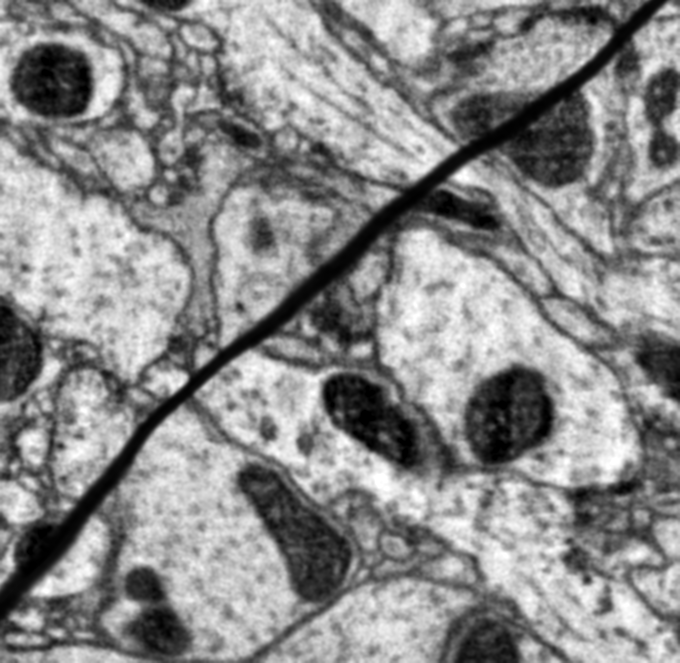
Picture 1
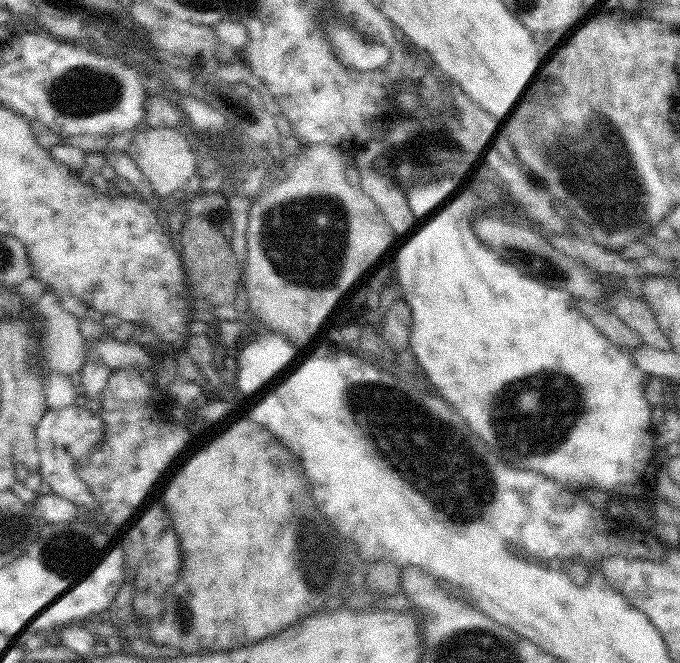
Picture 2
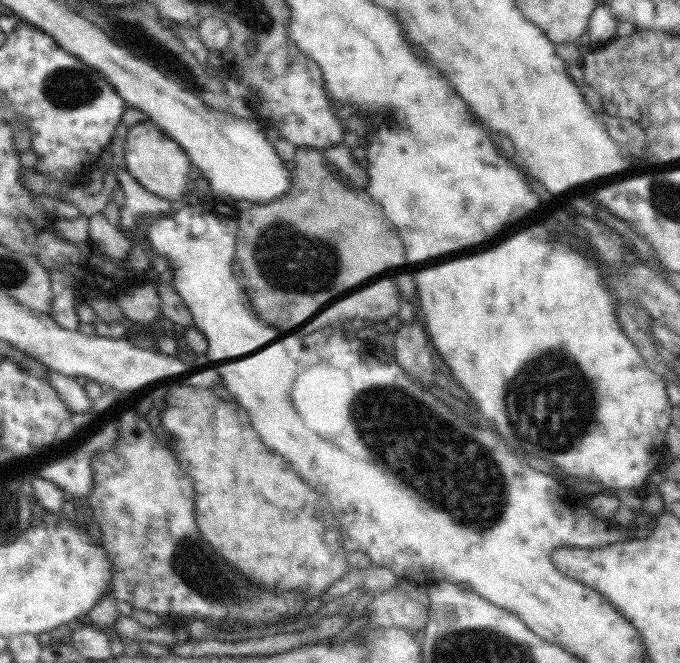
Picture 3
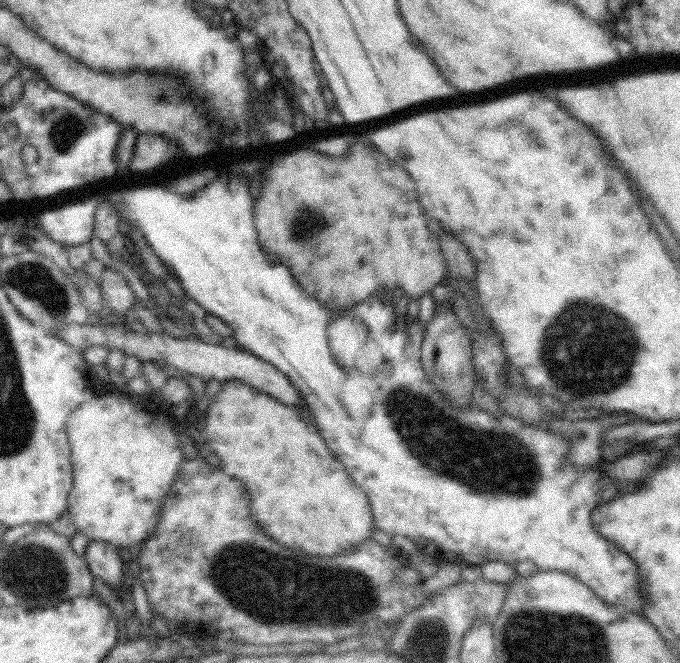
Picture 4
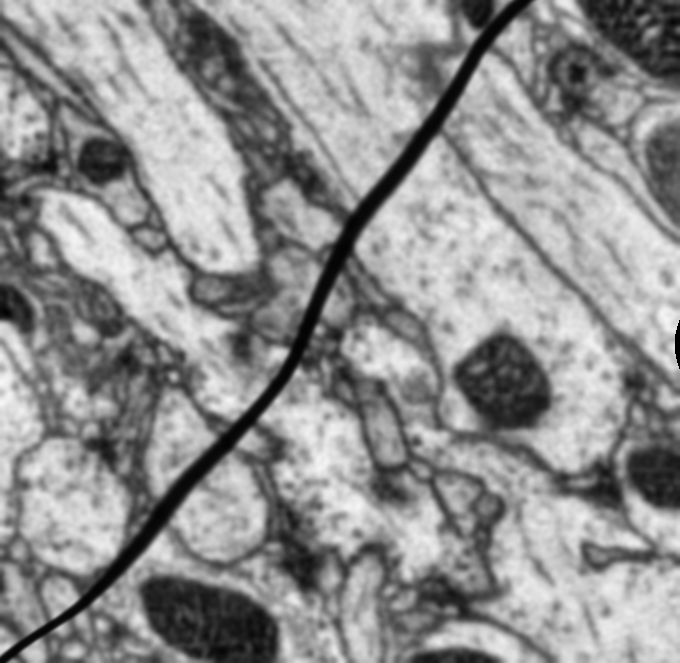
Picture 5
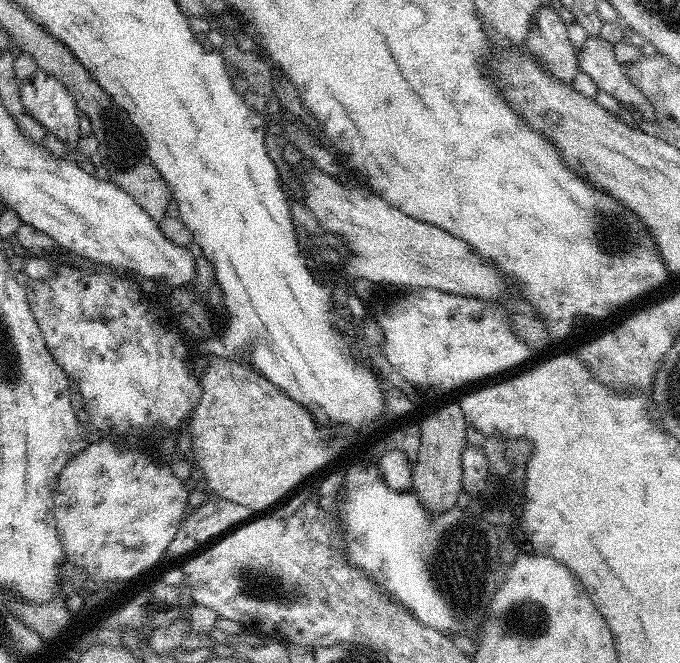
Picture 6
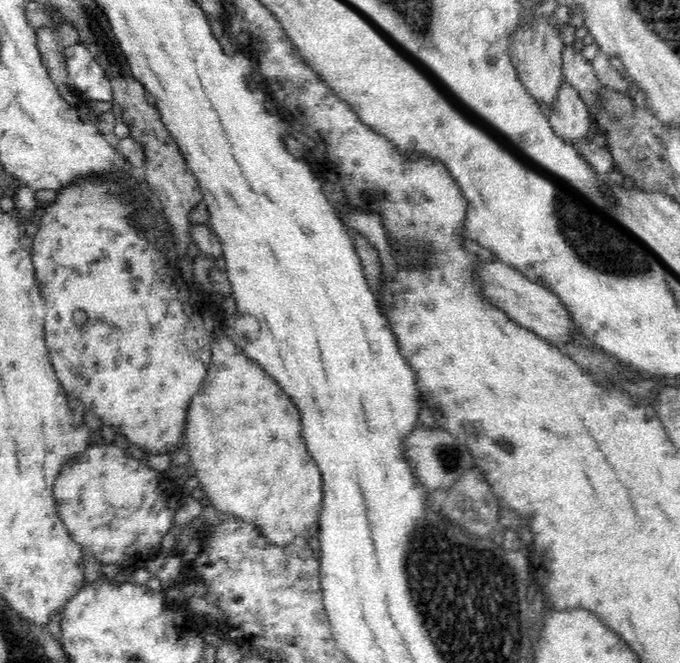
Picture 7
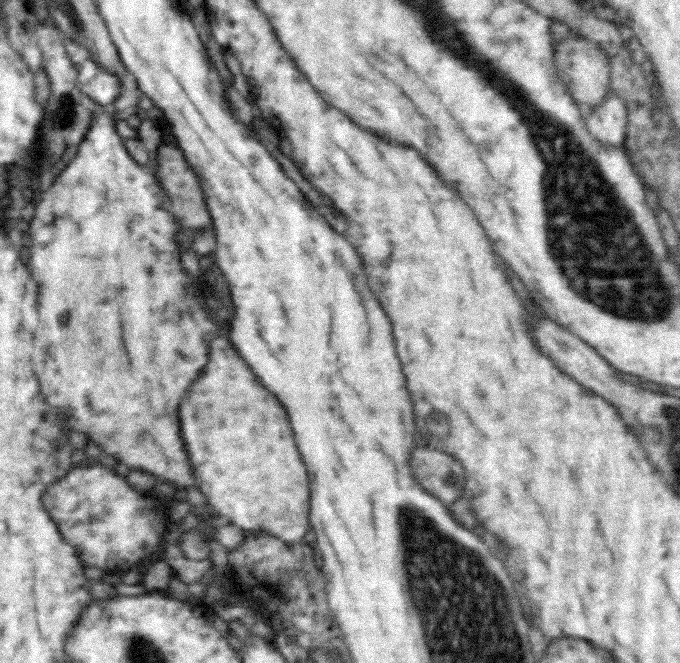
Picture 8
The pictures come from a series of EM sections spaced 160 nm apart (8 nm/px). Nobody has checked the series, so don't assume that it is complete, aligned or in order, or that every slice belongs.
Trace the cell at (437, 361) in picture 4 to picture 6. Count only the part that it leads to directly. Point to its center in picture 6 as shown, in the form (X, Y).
(438, 477)

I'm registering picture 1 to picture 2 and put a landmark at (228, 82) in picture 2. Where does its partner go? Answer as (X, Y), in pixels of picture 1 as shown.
(182, 81)

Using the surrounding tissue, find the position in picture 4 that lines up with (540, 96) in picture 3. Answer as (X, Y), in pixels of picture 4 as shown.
(553, 64)

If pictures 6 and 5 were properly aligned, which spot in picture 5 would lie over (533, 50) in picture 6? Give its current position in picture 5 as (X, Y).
(504, 86)

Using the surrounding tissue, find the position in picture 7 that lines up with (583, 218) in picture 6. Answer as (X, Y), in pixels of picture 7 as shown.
(572, 223)

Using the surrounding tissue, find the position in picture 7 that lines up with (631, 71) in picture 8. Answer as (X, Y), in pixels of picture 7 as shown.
(594, 88)

